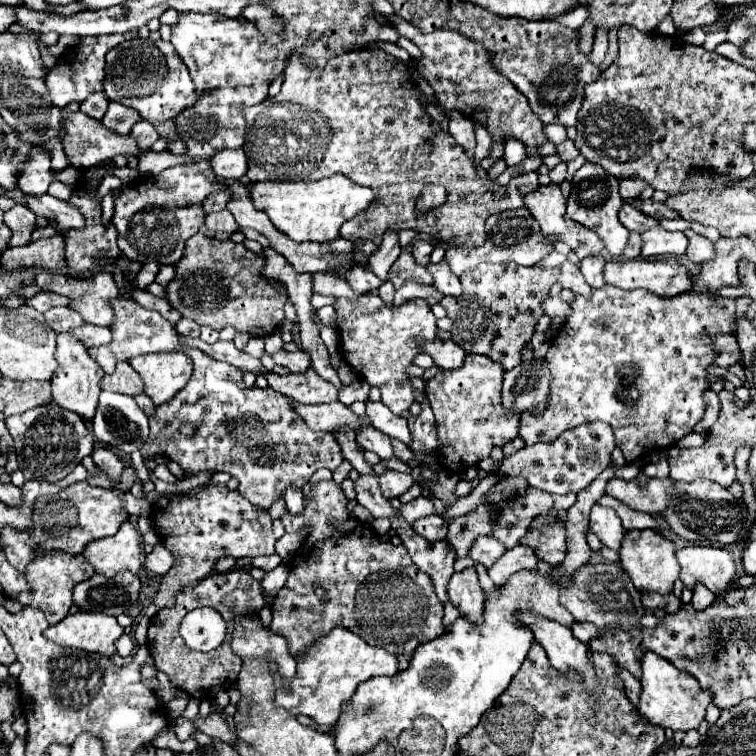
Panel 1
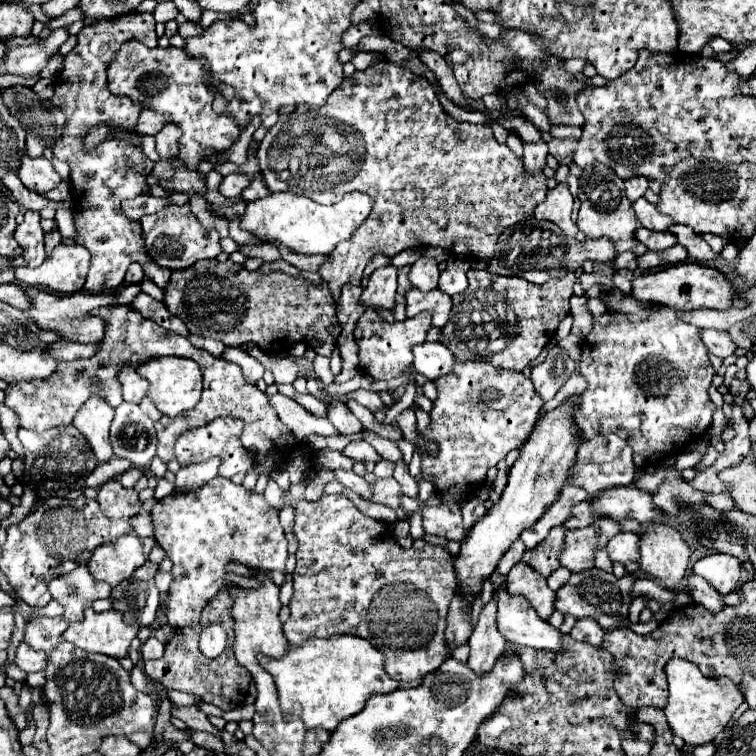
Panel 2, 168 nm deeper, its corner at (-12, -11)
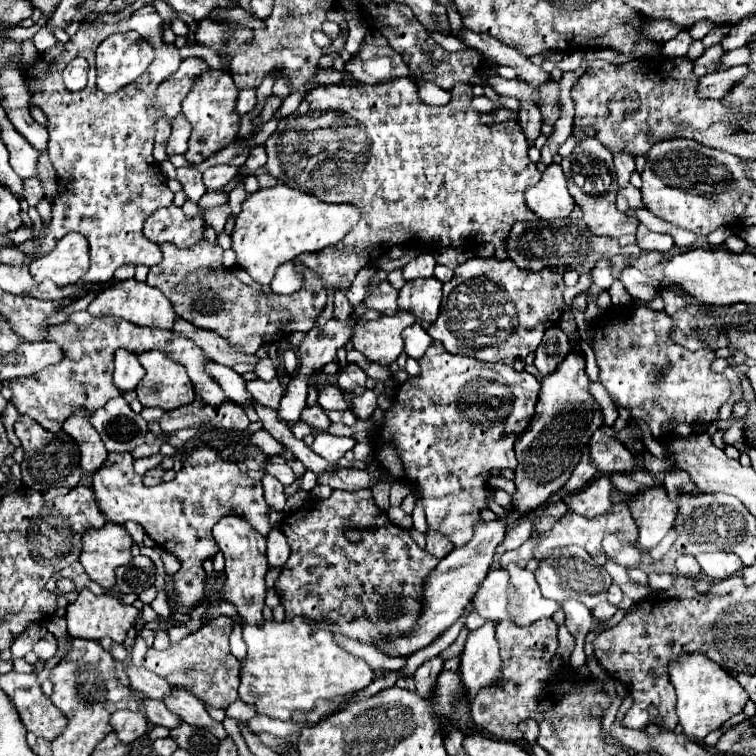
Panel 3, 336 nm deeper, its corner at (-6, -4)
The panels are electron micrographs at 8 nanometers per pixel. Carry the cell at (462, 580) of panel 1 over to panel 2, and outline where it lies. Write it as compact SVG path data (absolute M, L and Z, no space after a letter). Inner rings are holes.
M494 601L482 609L468 645L470 645L468 667L480 675L486 675L506 645L504 635L500 635L496 629L496 603Z

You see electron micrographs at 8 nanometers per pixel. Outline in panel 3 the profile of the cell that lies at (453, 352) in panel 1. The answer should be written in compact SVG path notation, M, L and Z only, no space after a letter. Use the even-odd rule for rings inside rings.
M420 322L408 326L408 328L402 332L402 336L404 336L404 350L406 350L406 354L408 354L410 358L414 358L414 360L420 360L420 358L424 356L424 352L426 352L426 350L430 348L430 344L432 344L430 336L428 336L426 330L420 326Z

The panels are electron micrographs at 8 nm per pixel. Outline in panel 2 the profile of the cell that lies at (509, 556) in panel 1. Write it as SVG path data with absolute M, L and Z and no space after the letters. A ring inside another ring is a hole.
M516 563L506 577L506 587L512 593L522 593L536 609L540 619L548 621L554 607L554 591L546 585L546 579L532 571L526 563Z

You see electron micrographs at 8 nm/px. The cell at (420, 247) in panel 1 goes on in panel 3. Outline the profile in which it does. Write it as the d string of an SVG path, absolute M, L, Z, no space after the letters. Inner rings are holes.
M430 254L416 256L414 260L410 260L410 262L404 266L404 280L432 278L432 274L434 274L434 266L436 266L434 256L430 256Z

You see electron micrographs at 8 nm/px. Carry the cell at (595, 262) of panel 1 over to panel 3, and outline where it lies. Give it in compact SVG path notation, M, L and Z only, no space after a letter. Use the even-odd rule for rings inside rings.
M634 266L622 268L622 272L620 272L618 278L620 278L620 282L624 284L626 292L628 292L632 298L638 298L638 300L652 300L656 288L660 286L660 282L658 282L656 278L648 276L646 272L640 272L640 270L634 268Z

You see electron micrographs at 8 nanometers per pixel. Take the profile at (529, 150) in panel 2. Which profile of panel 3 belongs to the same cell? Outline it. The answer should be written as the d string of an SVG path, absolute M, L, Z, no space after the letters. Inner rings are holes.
M522 100L518 120L520 120L522 132L526 134L526 140L534 142L540 136L540 126L542 126L542 116L540 116L540 110L536 108L536 104Z

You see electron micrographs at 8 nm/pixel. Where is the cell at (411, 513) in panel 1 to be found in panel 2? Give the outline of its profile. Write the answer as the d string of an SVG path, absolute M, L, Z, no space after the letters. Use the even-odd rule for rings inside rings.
M484 361L456 363L456 367L452 369L452 375L442 375L440 379L434 379L434 385L436 385L438 397L432 403L430 425L416 439L414 447L422 455L422 473L432 477L436 497L440 499L442 505L426 507L422 511L422 527L430 535L440 535L450 541L462 541L466 537L466 529L462 525L460 505L456 505L456 503L462 501L464 497L468 497L472 491L476 491L484 483L486 471L490 467L496 467L496 463L502 461L512 449L522 447L522 443L532 433L532 427L536 425L536 421L540 417L540 409L542 409L544 401L540 399L540 395L536 395L536 387L534 387L532 379L528 379L524 373L496 369ZM426 441L438 445L436 455L428 453Z

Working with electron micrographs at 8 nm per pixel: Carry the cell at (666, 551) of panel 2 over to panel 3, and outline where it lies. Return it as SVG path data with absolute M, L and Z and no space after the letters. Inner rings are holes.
M646 488L642 494L638 494L638 500L632 504L632 516L638 524L638 546L646 552L650 552L658 542L668 534L672 528L672 522L676 518L676 504L672 504L662 488Z

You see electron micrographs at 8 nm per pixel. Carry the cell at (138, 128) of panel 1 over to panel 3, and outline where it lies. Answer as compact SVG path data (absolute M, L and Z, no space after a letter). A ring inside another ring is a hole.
M178 114L178 116L172 120L172 132L170 132L168 146L166 146L168 156L184 154L186 148L188 148L188 144L186 144L188 136L190 136L190 122L188 122L182 114Z

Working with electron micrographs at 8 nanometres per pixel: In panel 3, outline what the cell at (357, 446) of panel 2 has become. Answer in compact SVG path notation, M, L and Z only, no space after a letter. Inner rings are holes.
M318 434L314 444L312 444L312 450L326 458L328 462L338 462L348 450L352 450L356 444L354 438L338 438L338 436L332 436L332 434Z

